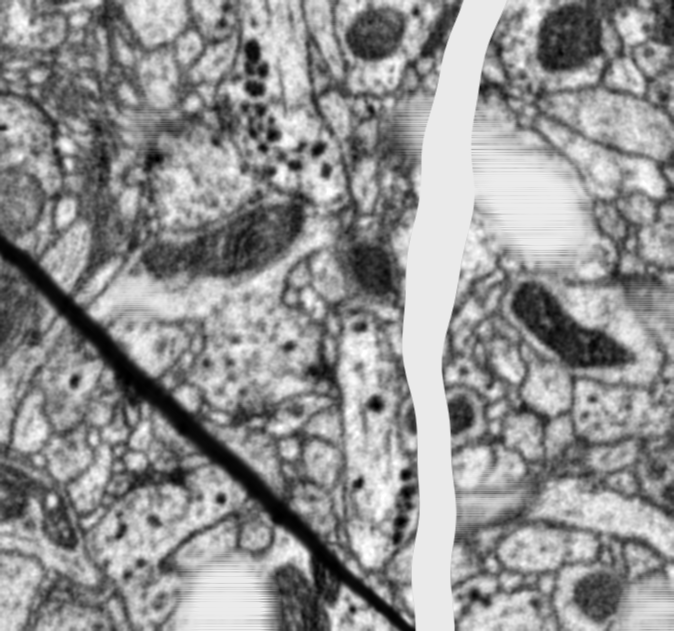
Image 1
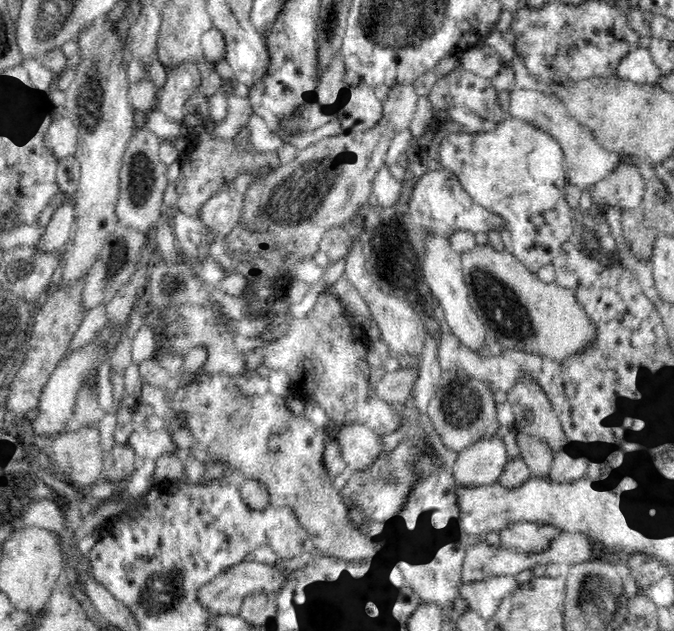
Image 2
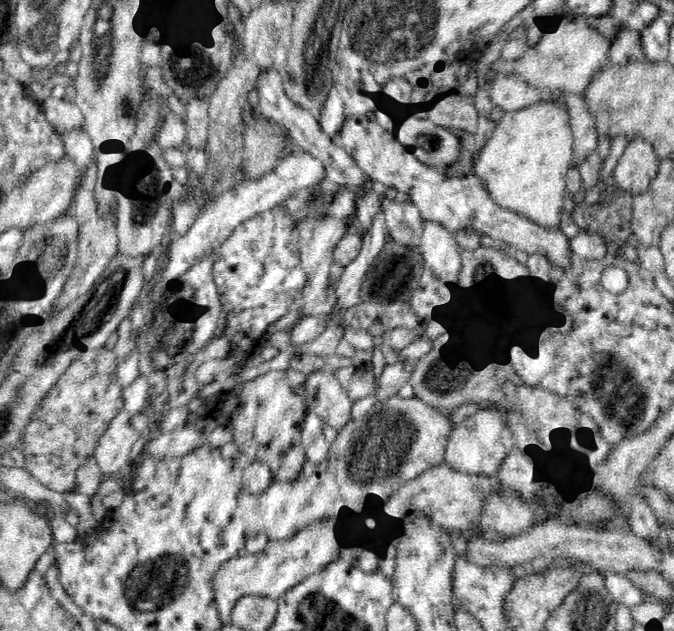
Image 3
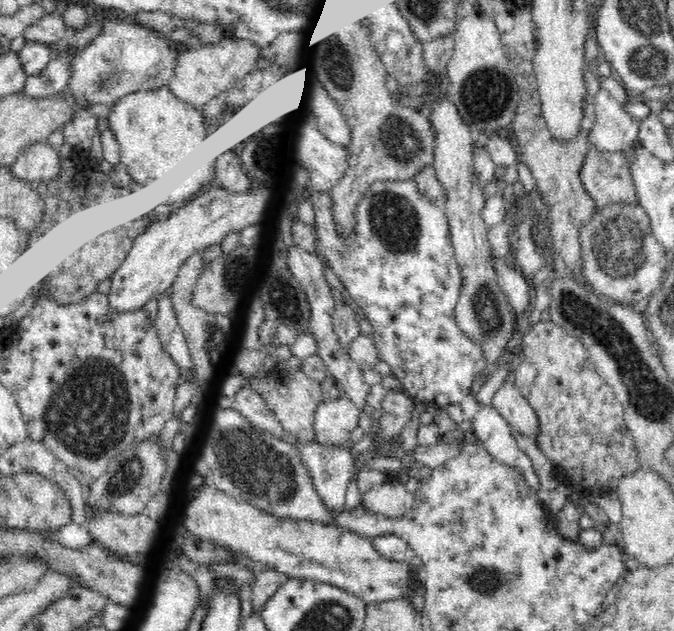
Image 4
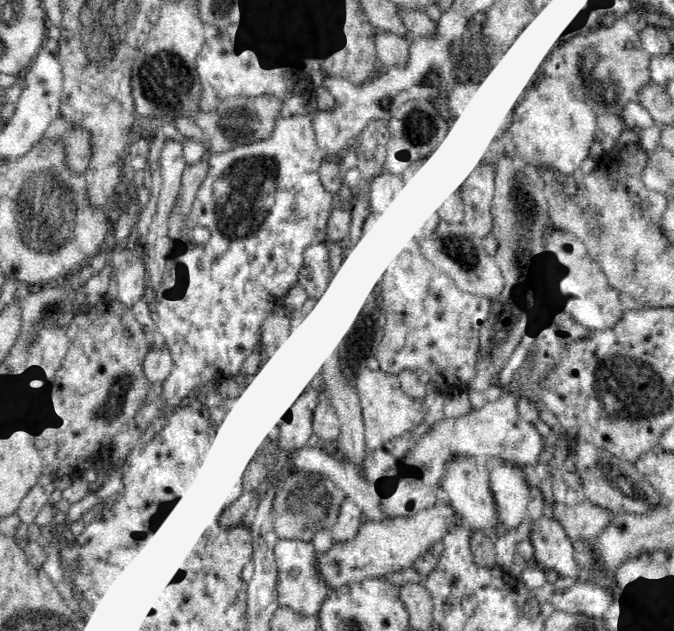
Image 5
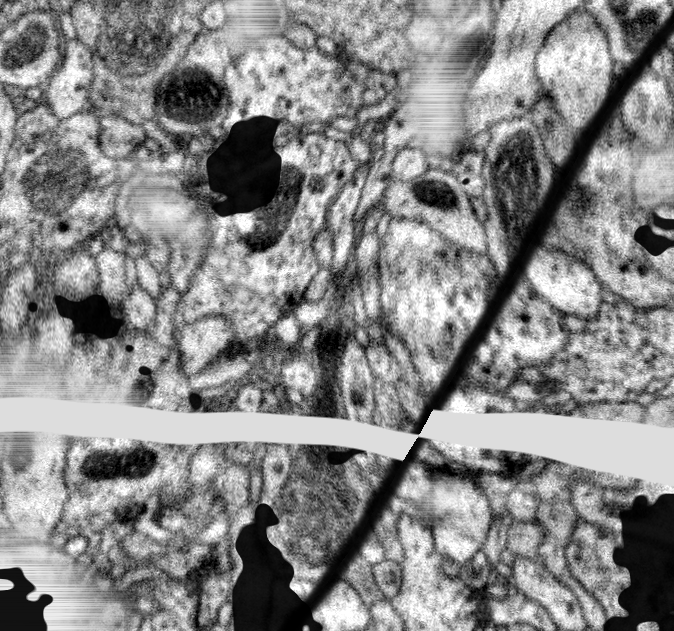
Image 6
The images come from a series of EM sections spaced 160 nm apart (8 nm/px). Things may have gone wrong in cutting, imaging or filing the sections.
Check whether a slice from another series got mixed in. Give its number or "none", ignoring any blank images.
none

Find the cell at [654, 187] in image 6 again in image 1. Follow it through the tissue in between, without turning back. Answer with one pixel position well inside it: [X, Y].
[663, 243]

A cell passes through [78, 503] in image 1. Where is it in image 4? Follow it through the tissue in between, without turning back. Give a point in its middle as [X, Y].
[508, 400]

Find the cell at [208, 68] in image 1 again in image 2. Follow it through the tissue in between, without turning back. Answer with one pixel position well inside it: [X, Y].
[267, 5]

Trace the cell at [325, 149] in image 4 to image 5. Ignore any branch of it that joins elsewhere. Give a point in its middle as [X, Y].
[429, 64]

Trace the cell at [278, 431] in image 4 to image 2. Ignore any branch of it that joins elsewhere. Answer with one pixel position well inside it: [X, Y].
[421, 396]

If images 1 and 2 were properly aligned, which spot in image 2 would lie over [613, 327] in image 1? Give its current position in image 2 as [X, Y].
[579, 320]

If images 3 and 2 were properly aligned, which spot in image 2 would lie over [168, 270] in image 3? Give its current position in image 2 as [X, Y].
[168, 255]

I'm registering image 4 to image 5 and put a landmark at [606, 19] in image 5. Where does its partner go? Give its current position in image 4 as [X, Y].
[83, 6]

